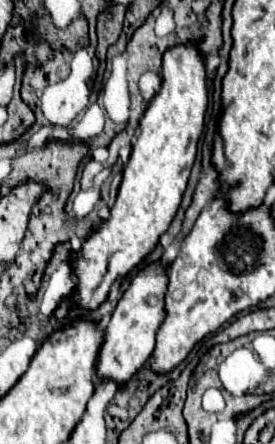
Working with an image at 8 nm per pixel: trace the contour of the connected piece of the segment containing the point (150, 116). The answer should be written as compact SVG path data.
M184 43L184 45L174 45L166 49L162 57L162 87L152 97L144 117L140 119L138 137L134 141L130 161L124 169L120 193L116 197L114 207L110 209L110 219L96 225L94 235L90 235L82 243L82 247L76 251L78 259L72 261L74 273L78 275L78 289L76 289L76 295L72 297L72 305L80 305L84 309L96 309L102 301L106 301L116 277L128 275L132 267L136 267L156 247L160 235L168 229L170 221L174 219L180 207L180 201L182 201L182 195L184 195L184 189L190 177L190 169L196 161L198 141L204 133L206 109L208 109L206 65L198 49L198 43Z

